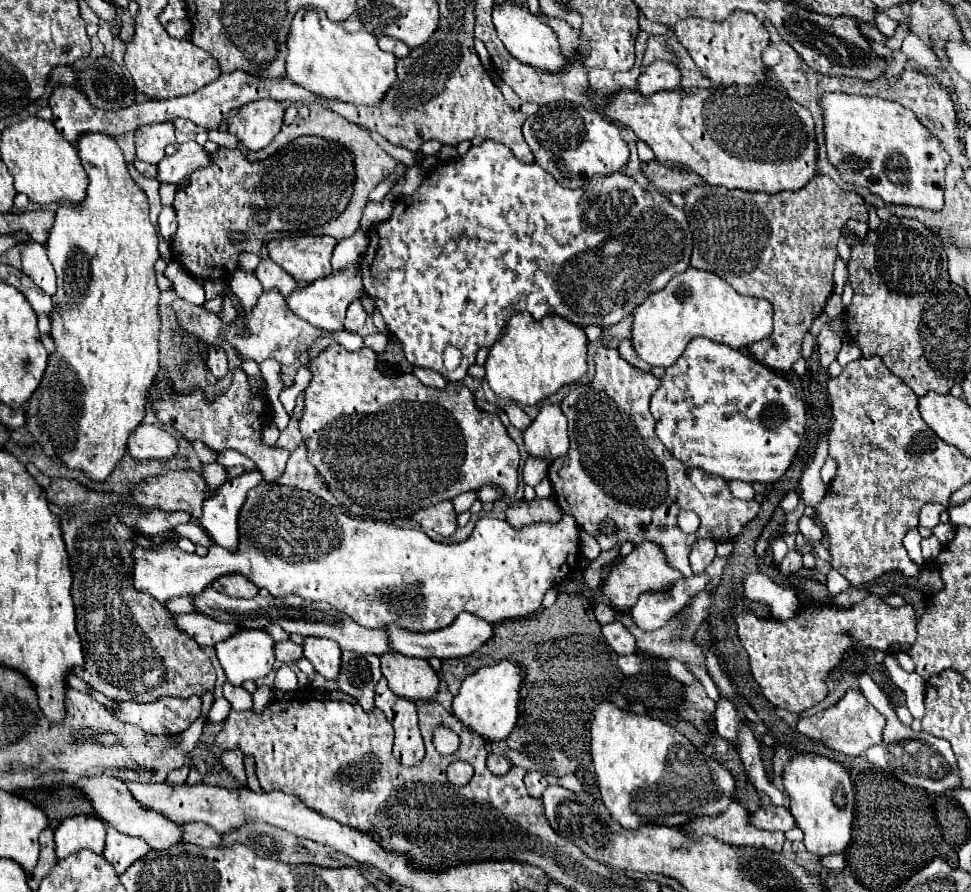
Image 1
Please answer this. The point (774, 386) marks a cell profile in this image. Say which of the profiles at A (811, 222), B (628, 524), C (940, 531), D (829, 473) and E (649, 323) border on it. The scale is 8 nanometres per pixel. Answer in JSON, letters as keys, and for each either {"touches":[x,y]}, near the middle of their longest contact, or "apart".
{"A":{"touches":[764,364]},"B":{"touches":[667,447]},"C":"apart","D":"apart","E":{"touches":[709,340]}}

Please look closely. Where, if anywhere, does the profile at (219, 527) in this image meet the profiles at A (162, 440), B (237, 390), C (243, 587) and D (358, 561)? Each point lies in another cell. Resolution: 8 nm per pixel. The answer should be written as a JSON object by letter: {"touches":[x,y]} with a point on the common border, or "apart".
{"A":"apart","B":{"touches":[260,473]},"C":"apart","D":{"touches":[236,523]}}

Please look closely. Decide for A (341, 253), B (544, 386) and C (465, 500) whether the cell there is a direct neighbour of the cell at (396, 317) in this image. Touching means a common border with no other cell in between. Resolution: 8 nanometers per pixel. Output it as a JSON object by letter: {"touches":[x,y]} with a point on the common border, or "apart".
{"A":{"touches":[365,249]},"B":{"touches":[536,319]},"C":"apart"}

